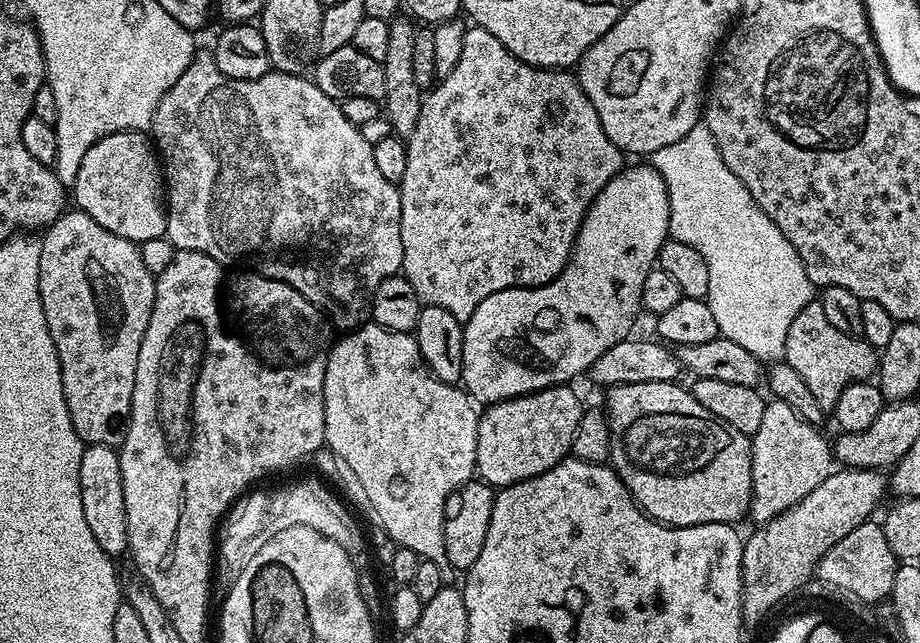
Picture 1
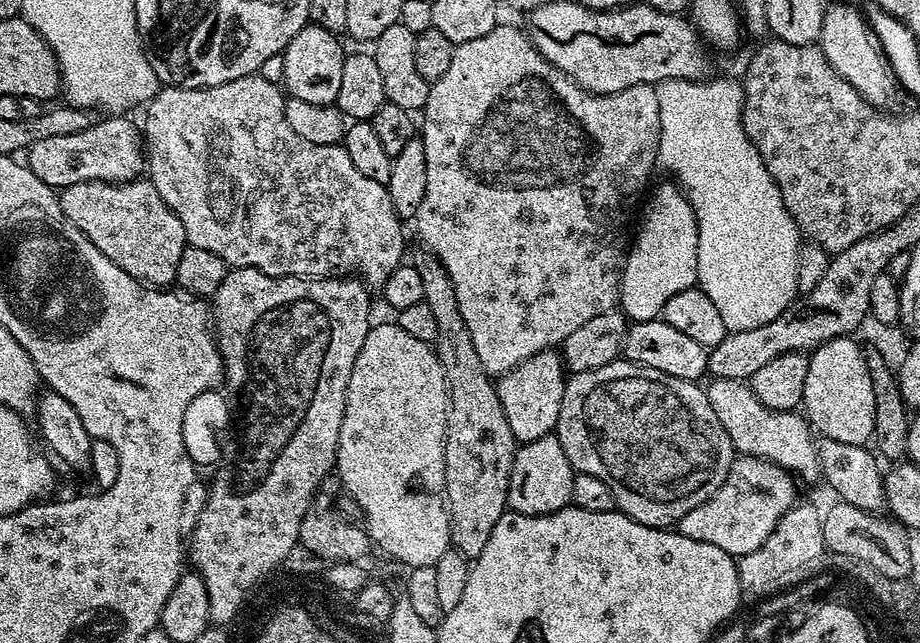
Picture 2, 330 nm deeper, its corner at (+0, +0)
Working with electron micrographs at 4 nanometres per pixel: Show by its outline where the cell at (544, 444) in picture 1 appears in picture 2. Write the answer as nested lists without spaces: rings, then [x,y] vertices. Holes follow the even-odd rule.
[[[555,434],[534,438],[534,442],[529,444],[520,444],[510,474],[508,508],[531,516],[545,516],[567,508],[572,504],[576,474],[570,466],[570,458],[566,458],[566,450],[562,450],[562,442],[558,442]]]

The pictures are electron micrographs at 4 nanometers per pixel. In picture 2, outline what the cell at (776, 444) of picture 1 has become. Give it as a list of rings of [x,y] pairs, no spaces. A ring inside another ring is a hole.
[[[737,455],[722,486],[718,486],[716,493],[706,502],[702,502],[702,506],[690,510],[690,514],[680,520],[678,531],[686,538],[694,538],[694,542],[710,542],[710,546],[718,546],[721,550],[726,550],[726,554],[737,558],[750,554],[750,550],[758,550],[758,546],[762,546],[762,542],[770,538],[781,518],[797,503],[795,483],[797,484],[797,481],[793,473],[779,468],[777,464],[760,460],[757,456]]]

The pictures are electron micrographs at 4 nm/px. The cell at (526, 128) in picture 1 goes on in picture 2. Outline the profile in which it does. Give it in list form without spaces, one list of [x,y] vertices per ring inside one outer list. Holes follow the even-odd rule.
[[[497,23],[494,30],[490,30],[490,34],[484,34],[482,38],[474,38],[471,42],[462,42],[456,45],[454,50],[454,58],[450,58],[450,67],[446,69],[446,74],[442,74],[442,78],[431,81],[428,97],[422,109],[422,117],[424,116],[424,124],[422,120],[422,139],[424,149],[426,150],[426,198],[422,198],[422,206],[418,210],[418,214],[414,217],[414,225],[416,224],[416,232],[420,235],[420,240],[427,251],[432,252],[442,262],[442,266],[446,270],[446,274],[450,278],[450,282],[454,286],[454,294],[458,298],[458,310],[462,310],[462,322],[466,322],[466,330],[470,330],[470,338],[474,338],[474,350],[478,350],[478,359],[482,361],[482,366],[487,370],[488,375],[493,378],[499,378],[505,372],[514,370],[522,362],[526,362],[526,358],[530,358],[539,352],[546,352],[555,349],[557,346],[563,345],[566,338],[570,338],[570,334],[574,334],[574,330],[578,330],[578,326],[583,326],[585,322],[590,322],[590,318],[598,318],[598,314],[606,314],[613,311],[620,302],[620,279],[624,273],[624,262],[628,255],[630,247],[630,228],[628,232],[628,223],[632,220],[632,211],[641,203],[642,197],[645,195],[646,189],[649,187],[648,179],[652,176],[652,171],[657,171],[658,157],[660,154],[660,119],[658,118],[658,94],[655,87],[650,84],[639,84],[638,86],[630,86],[621,92],[614,94],[606,94],[599,96],[593,92],[587,92],[585,88],[577,86],[565,72],[558,70],[558,66],[552,63],[536,49],[533,37],[528,36],[520,28],[515,28],[512,24]]]

